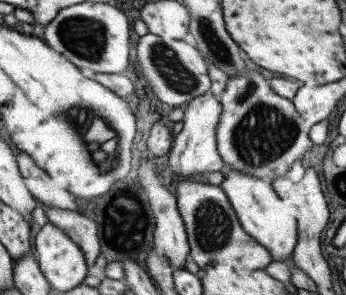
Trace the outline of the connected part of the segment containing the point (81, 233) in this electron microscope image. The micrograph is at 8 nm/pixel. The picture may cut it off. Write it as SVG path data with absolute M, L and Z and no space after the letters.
M37 202L37 206L43 206L48 222L64 231L72 241L75 241L84 252L87 265L92 266L98 255L101 255L101 243L98 240L96 223L88 217L82 217L81 212L60 209Z

